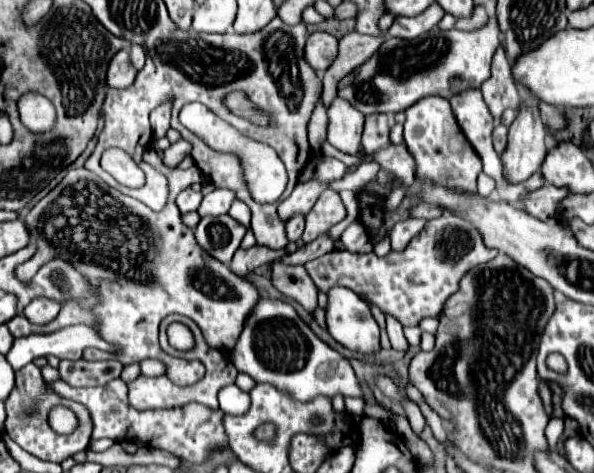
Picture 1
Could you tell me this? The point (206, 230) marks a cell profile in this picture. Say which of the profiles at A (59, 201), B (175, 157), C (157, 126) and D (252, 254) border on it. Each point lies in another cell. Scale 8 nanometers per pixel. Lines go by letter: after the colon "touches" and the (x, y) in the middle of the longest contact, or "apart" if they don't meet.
A: touches (205, 250)
B: apart
C: apart
D: touches (233, 255)

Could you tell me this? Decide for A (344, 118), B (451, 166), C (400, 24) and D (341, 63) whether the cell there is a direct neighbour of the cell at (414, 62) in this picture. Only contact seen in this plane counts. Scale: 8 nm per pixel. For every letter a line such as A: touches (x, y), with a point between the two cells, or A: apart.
A: touches (351, 105)
B: touches (425, 97)
C: touches (410, 38)
D: touches (358, 66)

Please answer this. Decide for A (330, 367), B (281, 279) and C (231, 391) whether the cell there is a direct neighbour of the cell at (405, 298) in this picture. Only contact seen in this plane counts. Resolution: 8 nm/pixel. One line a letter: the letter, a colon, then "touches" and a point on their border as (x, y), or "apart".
A: apart
B: touches (311, 278)
C: apart

